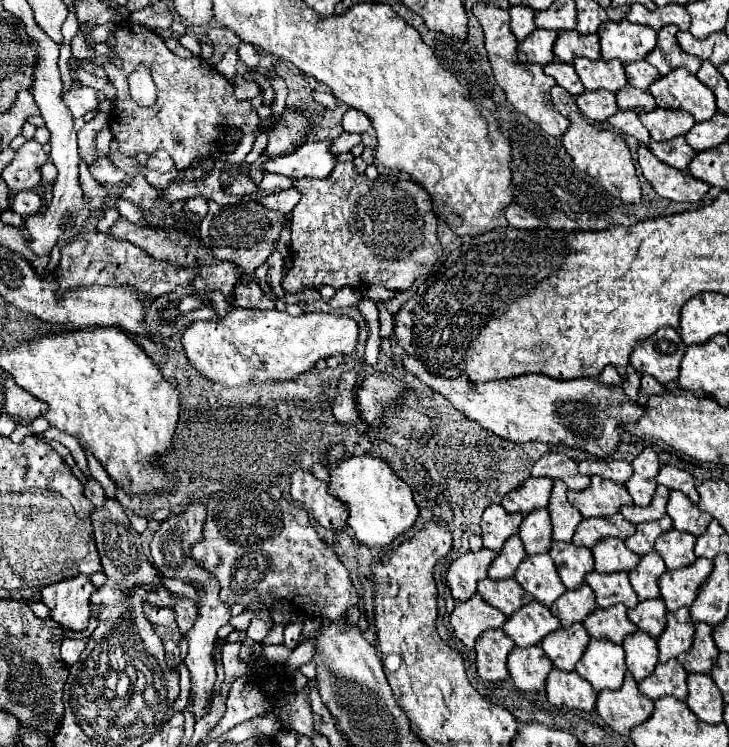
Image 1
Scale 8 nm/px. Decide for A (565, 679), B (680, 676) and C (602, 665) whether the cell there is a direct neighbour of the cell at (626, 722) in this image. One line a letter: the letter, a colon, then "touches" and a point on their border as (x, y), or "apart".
A: touches (596, 700)
B: touches (643, 693)
C: touches (615, 689)

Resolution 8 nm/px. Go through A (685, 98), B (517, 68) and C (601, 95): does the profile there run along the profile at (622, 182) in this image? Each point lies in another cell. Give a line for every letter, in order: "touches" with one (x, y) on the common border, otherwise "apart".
A: apart
B: touches (558, 110)
C: touches (581, 111)

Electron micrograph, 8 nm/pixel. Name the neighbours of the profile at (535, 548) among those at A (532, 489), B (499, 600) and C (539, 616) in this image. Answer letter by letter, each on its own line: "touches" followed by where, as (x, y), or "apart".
A: touches (535, 509)
B: apart
C: apart

